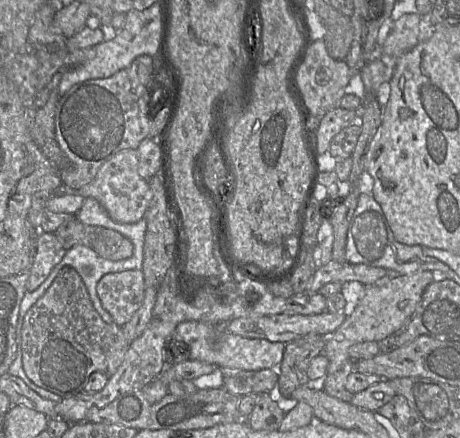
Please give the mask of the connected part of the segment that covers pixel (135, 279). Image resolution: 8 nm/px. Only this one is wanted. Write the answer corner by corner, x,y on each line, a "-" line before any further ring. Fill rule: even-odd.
126,270
104,275
97,285
97,293
103,308
112,316
115,324
123,326
141,307
145,297
146,285
142,270

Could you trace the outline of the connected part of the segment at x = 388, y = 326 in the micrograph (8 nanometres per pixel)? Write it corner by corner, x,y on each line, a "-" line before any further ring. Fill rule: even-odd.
424,270
409,275
388,273
386,279
365,285
365,295
360,303
325,343
321,354
329,360
327,374
335,373
346,367
347,363
354,362
348,354
352,345
365,341
382,342
397,331
414,312
424,290
433,281
432,271

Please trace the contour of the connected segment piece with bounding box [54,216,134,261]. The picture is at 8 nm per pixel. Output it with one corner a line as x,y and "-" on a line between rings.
76,216
54,234
67,251
76,245
85,245
111,261
128,259
134,253
133,243
121,233
101,226
85,225

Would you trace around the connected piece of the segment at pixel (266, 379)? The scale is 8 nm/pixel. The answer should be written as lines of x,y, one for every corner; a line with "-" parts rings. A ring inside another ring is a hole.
277,369
235,371
225,373
222,388
231,394
246,396
255,393
269,393
277,387
278,381
279,373

